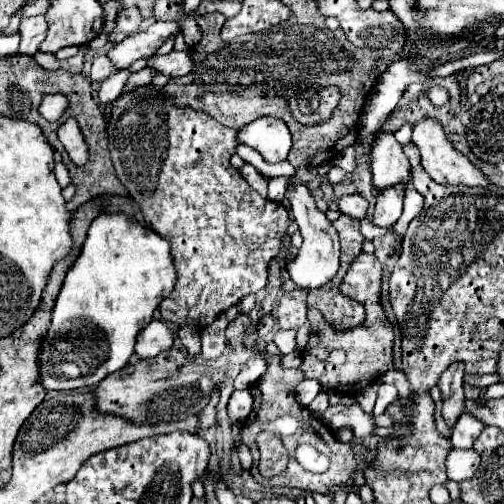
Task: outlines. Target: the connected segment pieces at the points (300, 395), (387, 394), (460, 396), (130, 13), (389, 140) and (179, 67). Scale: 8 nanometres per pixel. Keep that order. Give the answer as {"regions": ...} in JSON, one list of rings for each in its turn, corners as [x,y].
{"regions":[[[[302,381],[296,387],[296,401],[300,405],[308,405],[318,393],[320,393],[320,383],[318,381]]],[[[382,383],[380,385],[380,389],[378,389],[378,399],[376,399],[376,413],[380,415],[392,401],[396,401],[398,399],[398,391],[394,389],[394,385],[386,385],[386,383]]],[[[452,363],[440,375],[438,387],[442,391],[442,419],[452,429],[458,417],[464,413],[464,363]]],[[[136,7],[122,9],[122,13],[118,13],[118,21],[114,21],[114,33],[124,33],[124,35],[136,33],[140,27],[140,21],[142,17]]],[[[382,133],[372,151],[372,175],[376,191],[406,185],[410,181],[410,163],[402,151],[402,145],[390,133]]],[[[170,51],[168,55],[154,55],[148,59],[148,69],[156,69],[162,75],[168,77],[178,77],[190,73],[188,69],[192,67],[190,53],[186,51]]]]}

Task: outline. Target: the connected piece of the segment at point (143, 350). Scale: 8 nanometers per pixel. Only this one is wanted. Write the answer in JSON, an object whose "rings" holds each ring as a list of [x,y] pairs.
{"rings":[[[150,321],[150,325],[138,335],[138,341],[136,341],[136,355],[140,359],[148,359],[148,357],[154,357],[166,349],[172,347],[172,331],[168,329],[168,325],[164,321]]]}

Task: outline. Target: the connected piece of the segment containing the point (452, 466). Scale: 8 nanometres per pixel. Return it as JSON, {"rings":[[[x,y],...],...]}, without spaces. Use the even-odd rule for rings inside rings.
{"rings":[[[452,449],[446,457],[448,479],[460,483],[470,479],[480,465],[480,455],[474,449]]]}

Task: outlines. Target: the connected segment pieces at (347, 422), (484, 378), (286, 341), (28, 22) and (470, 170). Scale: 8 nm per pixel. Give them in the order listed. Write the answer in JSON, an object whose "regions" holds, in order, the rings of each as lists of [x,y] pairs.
{"regions":[[[[328,405],[328,409],[320,415],[320,421],[326,423],[332,431],[340,427],[352,427],[354,435],[372,435],[372,429],[376,427],[374,419],[366,415],[358,405],[346,407],[346,405]]],[[[492,373],[492,375],[466,375],[466,377],[464,377],[464,381],[466,381],[470,387],[486,389],[486,387],[490,387],[490,385],[498,383],[500,379],[498,379],[498,375],[496,375],[496,373]]],[[[280,329],[280,331],[274,335],[274,343],[276,343],[276,347],[280,349],[282,355],[288,355],[288,353],[298,351],[298,349],[296,349],[296,329],[288,329],[288,331],[282,331],[282,329]]],[[[38,15],[38,17],[22,17],[22,23],[18,27],[18,33],[20,33],[20,47],[18,51],[24,53],[24,55],[36,55],[40,43],[44,41],[46,37],[46,17],[44,15]]],[[[424,119],[424,121],[416,123],[414,133],[412,133],[412,141],[420,149],[422,167],[426,169],[426,173],[436,183],[442,183],[442,185],[468,185],[468,187],[488,187],[490,185],[486,175],[482,175],[482,171],[478,167],[474,167],[468,157],[464,157],[460,151],[456,151],[452,147],[452,143],[446,139],[446,135],[442,131],[442,125],[436,119]]]]}

